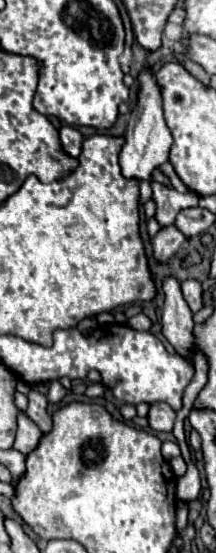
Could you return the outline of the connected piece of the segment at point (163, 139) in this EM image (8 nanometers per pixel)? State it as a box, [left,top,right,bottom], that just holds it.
[120,71,172,181]

